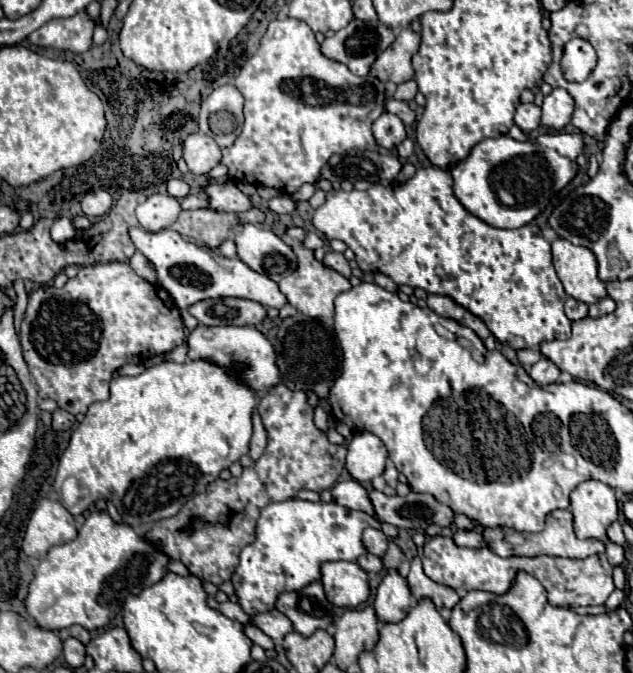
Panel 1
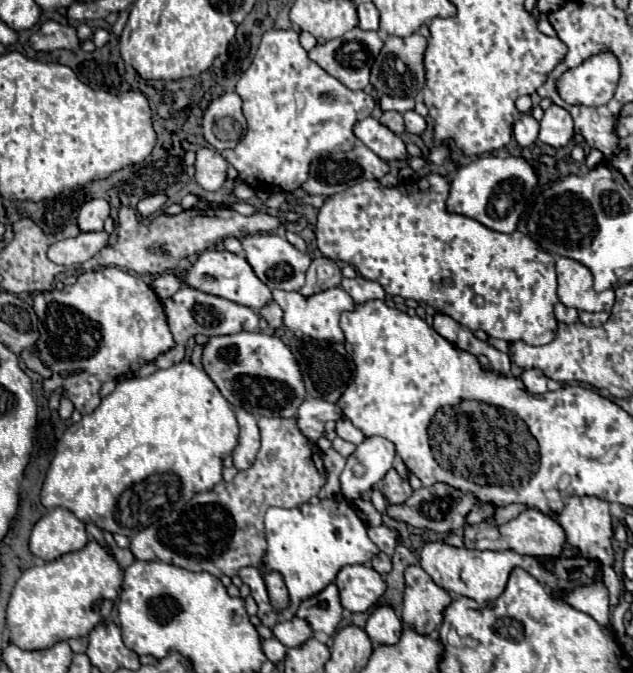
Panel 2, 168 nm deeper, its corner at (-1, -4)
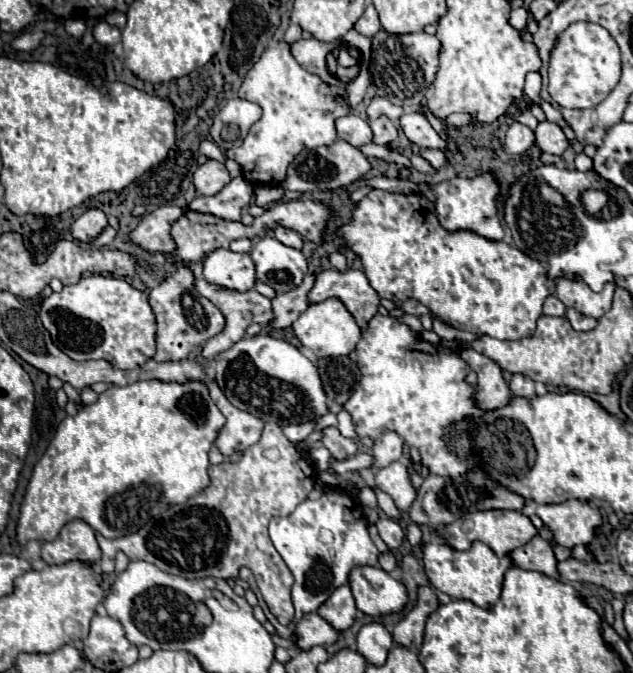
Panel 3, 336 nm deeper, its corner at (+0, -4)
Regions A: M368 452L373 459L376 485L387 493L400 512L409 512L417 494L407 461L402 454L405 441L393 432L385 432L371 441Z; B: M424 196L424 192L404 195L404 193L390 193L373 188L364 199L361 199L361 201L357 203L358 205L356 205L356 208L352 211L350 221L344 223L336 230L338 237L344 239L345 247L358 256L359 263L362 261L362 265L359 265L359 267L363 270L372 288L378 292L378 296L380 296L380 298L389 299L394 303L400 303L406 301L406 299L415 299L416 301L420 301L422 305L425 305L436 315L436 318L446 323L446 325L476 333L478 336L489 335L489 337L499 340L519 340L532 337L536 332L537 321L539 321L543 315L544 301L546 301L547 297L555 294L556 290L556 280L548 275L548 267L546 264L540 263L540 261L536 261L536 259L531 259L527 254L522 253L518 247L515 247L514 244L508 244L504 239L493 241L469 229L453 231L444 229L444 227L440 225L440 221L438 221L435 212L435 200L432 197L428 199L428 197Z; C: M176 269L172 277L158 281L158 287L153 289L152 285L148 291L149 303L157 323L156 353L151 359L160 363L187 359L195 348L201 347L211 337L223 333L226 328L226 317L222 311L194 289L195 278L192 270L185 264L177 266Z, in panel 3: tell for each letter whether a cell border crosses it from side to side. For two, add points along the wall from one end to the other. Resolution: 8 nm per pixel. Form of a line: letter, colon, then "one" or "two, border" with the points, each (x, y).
A: two, border (403, 459), (395, 460), (382, 468), (375, 469)
B: one
C: one

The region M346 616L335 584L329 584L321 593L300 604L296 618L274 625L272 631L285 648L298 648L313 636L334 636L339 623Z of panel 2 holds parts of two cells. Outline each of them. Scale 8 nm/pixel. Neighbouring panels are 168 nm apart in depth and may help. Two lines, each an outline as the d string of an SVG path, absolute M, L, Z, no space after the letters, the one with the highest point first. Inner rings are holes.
M329 584L321 593L306 599L300 604L296 618L310 623L317 636L334 636L338 632L339 623L346 616L340 601L340 593L335 584Z
M293 618L293 620L283 621L272 627L274 638L277 638L285 648L298 648L304 645L309 638L317 636L310 623L305 619Z

